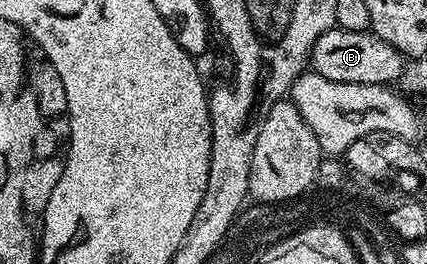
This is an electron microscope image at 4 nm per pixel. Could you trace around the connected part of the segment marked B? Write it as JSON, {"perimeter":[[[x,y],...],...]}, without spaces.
{"perimeter":[[[339,26],[326,30],[326,34],[322,34],[322,38],[318,38],[318,42],[314,42],[310,57],[311,71],[322,74],[322,78],[330,78],[330,82],[350,82],[351,84],[395,85],[397,83],[395,80],[404,72],[404,64],[406,64],[406,58],[400,49],[390,46],[390,42],[378,38],[375,32],[346,30]]]}

